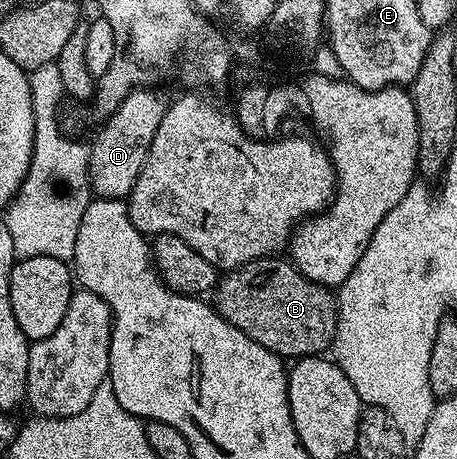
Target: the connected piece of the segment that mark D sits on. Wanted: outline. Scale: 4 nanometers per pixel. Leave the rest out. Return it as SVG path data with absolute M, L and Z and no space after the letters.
M145 87L134 90L111 115L103 118L100 134L96 142L91 142L88 151L88 184L91 192L96 197L115 197L117 199L127 198L128 192L134 187L138 175L142 171L142 163L146 163L146 155L150 151L150 143L154 143L154 131L162 123L162 115L166 108L166 101L156 94L157 90L152 87Z

